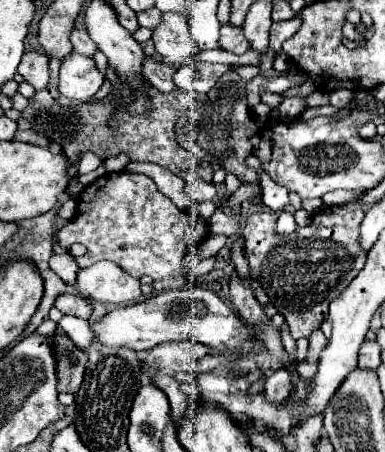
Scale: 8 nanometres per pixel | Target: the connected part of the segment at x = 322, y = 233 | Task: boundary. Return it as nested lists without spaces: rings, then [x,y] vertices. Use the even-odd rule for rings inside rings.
[[[330,205],[312,215],[312,223],[296,227],[290,235],[276,231],[278,215],[274,211],[252,213],[244,223],[244,253],[250,275],[270,297],[270,303],[286,317],[294,339],[310,337],[312,331],[328,319],[328,305],[362,271],[366,253],[358,253],[358,225],[362,209]]]

